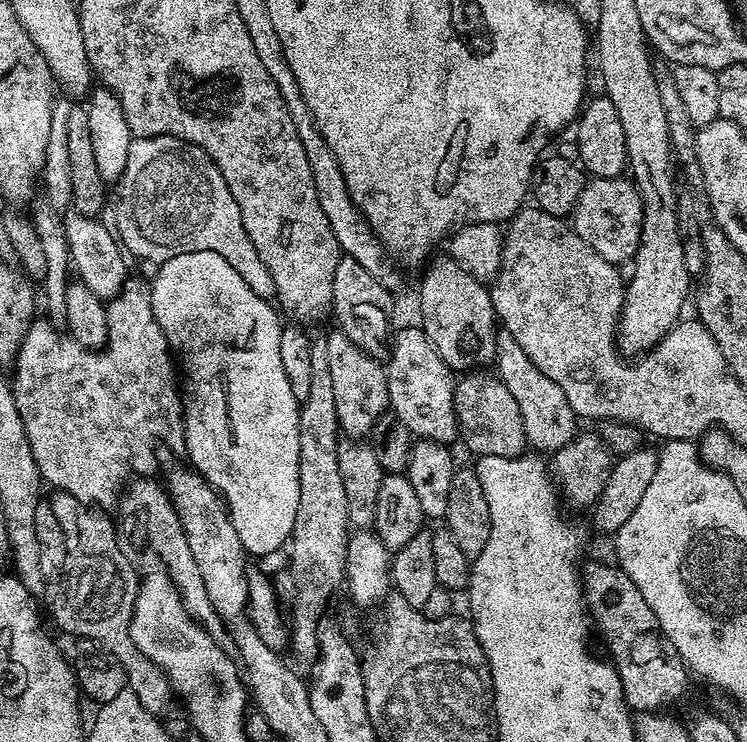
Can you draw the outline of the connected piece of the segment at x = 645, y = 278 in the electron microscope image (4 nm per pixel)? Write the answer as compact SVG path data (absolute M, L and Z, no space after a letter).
M642 76L638 77L636 80L632 81L628 78L622 79L615 77L612 81L609 81L609 86L606 88L606 94L611 98L614 102L615 109L618 110L618 116L621 119L623 133L626 136L626 144L627 144L627 154L629 160L629 167L630 172L633 172L632 178L637 187L637 191L641 197L641 204L644 207L644 222L642 224L641 230L641 238L640 238L640 248L636 251L636 255L634 257L634 265L636 264L636 269L632 272L632 280L631 276L630 279L627 281L626 284L626 293L624 296L624 310L620 315L620 326L618 329L618 347L623 353L625 357L628 358L636 358L639 357L641 354L645 352L650 352L653 346L660 341L664 335L671 330L673 326L679 324L682 319L682 313L680 311L684 308L684 299L688 296L688 283L690 283L690 277L688 275L688 267L686 266L686 262L684 261L684 241L685 237L683 235L679 236L678 232L680 233L680 225L678 221L678 200L680 197L678 191L678 180L676 186L676 180L674 178L674 172L676 176L676 158L673 153L673 147L671 138L669 136L669 128L667 118L663 113L663 106L659 99L659 89L657 88L657 82L655 77L648 76L648 78L644 78Z

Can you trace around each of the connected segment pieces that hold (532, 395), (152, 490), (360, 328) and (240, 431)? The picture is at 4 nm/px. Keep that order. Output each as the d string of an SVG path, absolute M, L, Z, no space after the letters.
M497 331L496 351L495 371L506 386L506 390L514 394L514 402L518 402L518 410L524 412L522 426L526 430L529 445L533 449L555 450L572 443L578 432L578 427L576 428L578 417L575 410L568 405L566 394L562 394L562 386L558 386L558 382L550 382L550 378L546 378L546 374L542 374L542 370L538 370L538 366L530 362L526 350L522 350L522 346L514 342L509 332Z
M138 476L130 480L124 492L125 501L132 502L133 506L142 510L146 516L148 546L162 560L167 570L165 570L167 577L174 581L176 588L181 592L187 612L209 632L219 634L223 628L225 631L225 621L217 614L215 606L210 602L210 596L206 593L205 580L198 570L197 562L194 561L189 542L186 541L185 530L178 518L175 503L165 487L152 479L154 478L150 476Z
M341 255L338 270L334 270L334 294L331 311L336 312L339 331L345 332L350 339L381 362L387 361L390 355L390 332L388 336L388 307L392 296L387 287L381 284L366 266L354 262L354 258Z
M213 252L178 254L174 258L164 261L155 269L155 272L156 277L151 277L150 280L154 318L158 318L158 326L162 326L162 334L166 334L166 342L178 357L178 364L182 369L182 392L186 397L184 400L183 449L188 450L188 456L192 459L191 467L224 497L224 503L228 506L228 514L234 522L234 530L238 530L238 538L242 542L245 553L252 558L268 556L271 552L276 552L280 547L284 548L289 543L292 527L295 524L295 515L298 514L299 508L300 408L294 398L294 390L290 390L290 378L282 366L281 317L269 301L258 298L258 294L254 294L254 290L250 290L250 286L246 286L246 282L242 282L242 274L238 274L238 270L234 270L234 266L230 266L230 262L226 262L226 258Z

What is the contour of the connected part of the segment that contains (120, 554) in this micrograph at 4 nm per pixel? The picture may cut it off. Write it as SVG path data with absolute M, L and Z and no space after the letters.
M56 490L51 494L53 495L50 497L52 509L58 517L58 523L62 526L62 534L66 534L66 570L64 577L58 582L60 593L52 604L52 616L56 619L57 626L72 636L80 636L76 638L83 638L85 641L98 645L108 655L113 656L122 666L122 670L126 670L128 688L134 694L138 694L138 702L146 706L150 715L157 718L163 717L165 715L164 696L173 695L174 689L164 669L150 662L150 658L146 658L146 654L138 650L138 646L134 644L134 638L130 638L130 622L136 601L138 575L136 576L131 562L124 557L124 552L116 541L115 526L104 517L107 515L103 511L78 502L78 498L74 498L70 493Z

